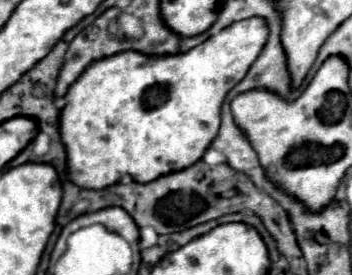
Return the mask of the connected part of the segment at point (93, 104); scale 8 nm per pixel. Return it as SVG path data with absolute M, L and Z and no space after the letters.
M253 18L223 28L185 54L141 56L139 52L121 52L91 62L69 86L65 106L59 114L59 136L67 154L69 180L79 188L101 190L117 184L125 174L133 176L135 182L153 182L163 174L193 166L219 132L221 104L227 92L245 78L249 66L265 46L267 36L265 20Z

